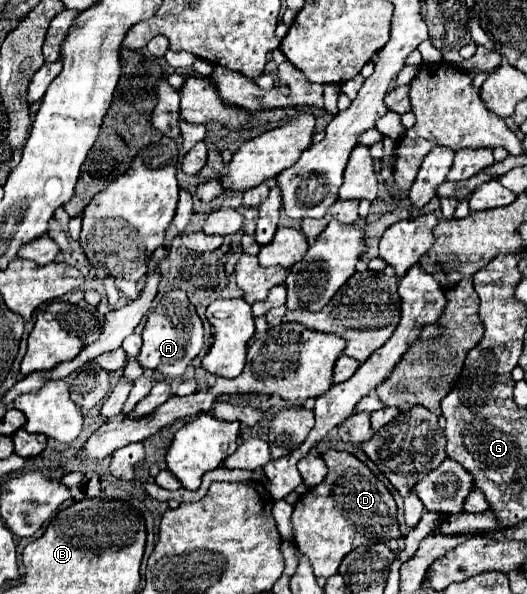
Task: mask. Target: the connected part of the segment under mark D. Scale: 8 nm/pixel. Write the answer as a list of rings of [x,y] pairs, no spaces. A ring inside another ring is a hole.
[[[328,450],[324,456],[328,476],[322,484],[310,488],[294,504],[292,528],[298,550],[310,560],[314,576],[330,578],[336,574],[342,558],[358,546],[378,544],[400,538],[398,508],[384,486],[368,466],[364,466],[354,454]]]

